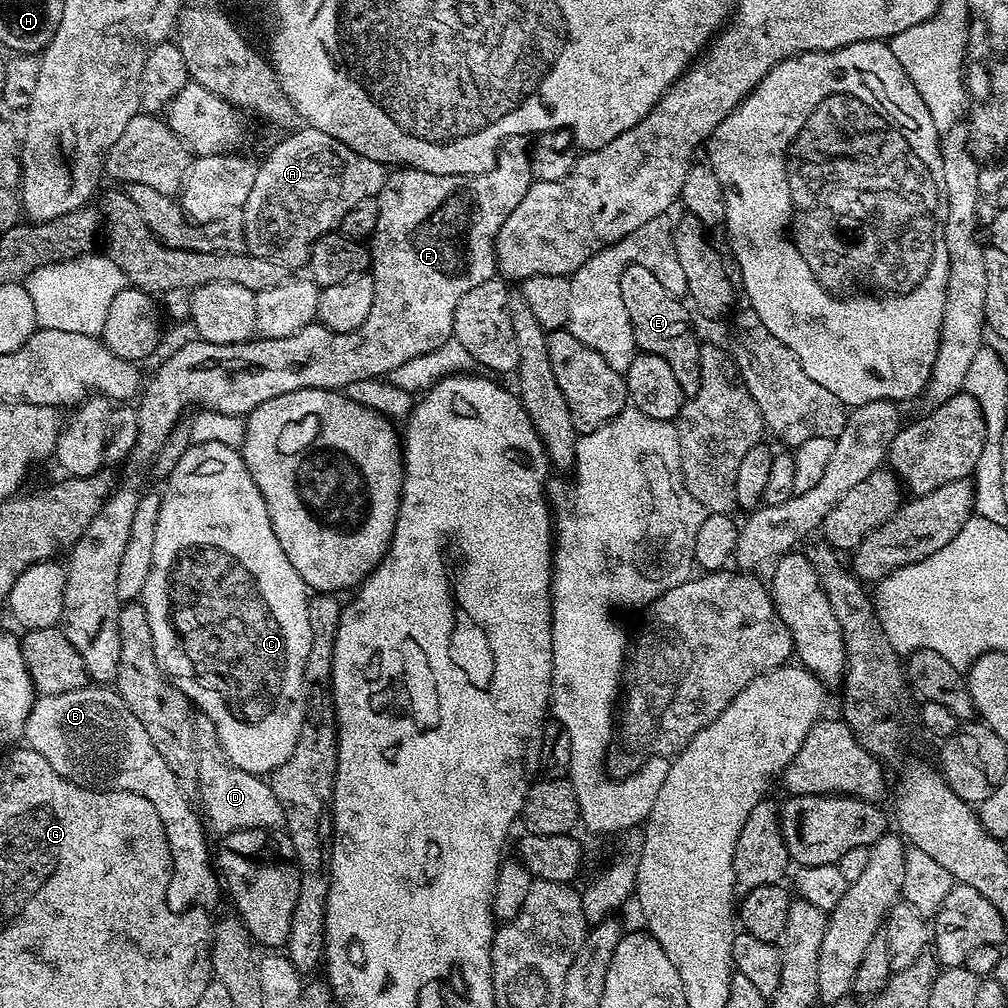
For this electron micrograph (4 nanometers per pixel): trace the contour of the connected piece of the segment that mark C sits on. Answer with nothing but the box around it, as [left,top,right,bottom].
[142,442,312,777]

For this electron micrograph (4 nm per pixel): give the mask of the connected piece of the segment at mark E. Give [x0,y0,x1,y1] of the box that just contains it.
[622,264,700,398]

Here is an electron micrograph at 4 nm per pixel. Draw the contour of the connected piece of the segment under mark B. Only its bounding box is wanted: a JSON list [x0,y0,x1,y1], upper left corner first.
[23,686,222,910]

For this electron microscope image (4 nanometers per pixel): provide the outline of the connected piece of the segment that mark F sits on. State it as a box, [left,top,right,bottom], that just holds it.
[59,136,534,682]

